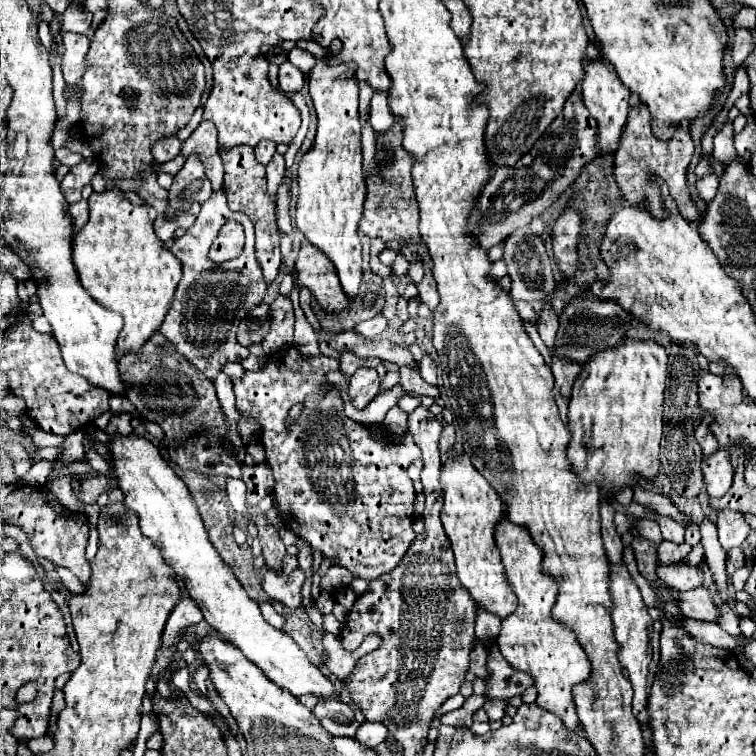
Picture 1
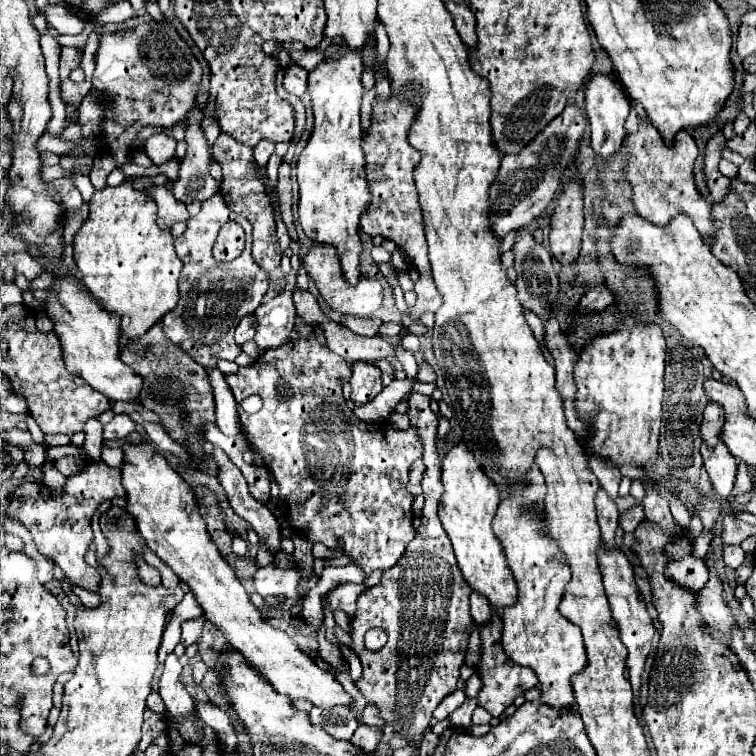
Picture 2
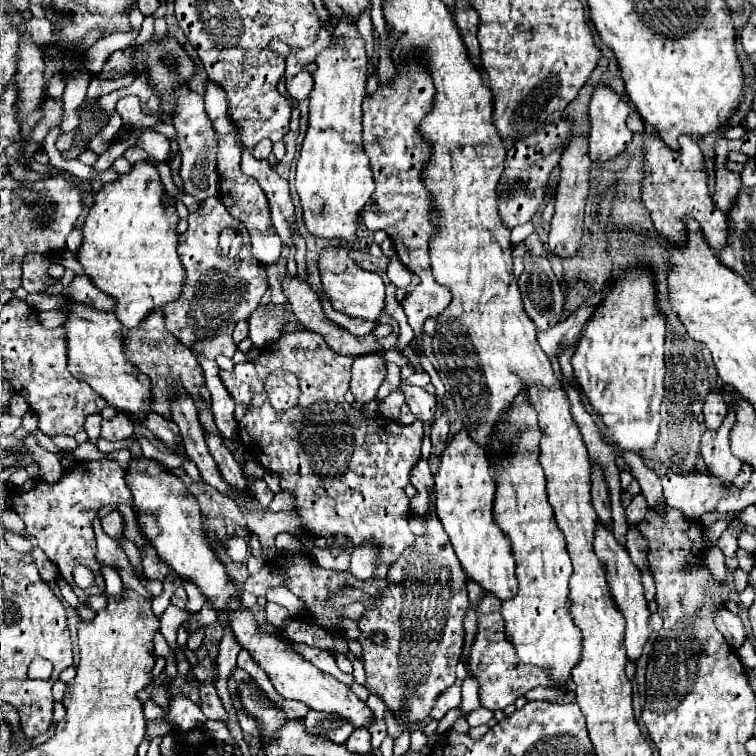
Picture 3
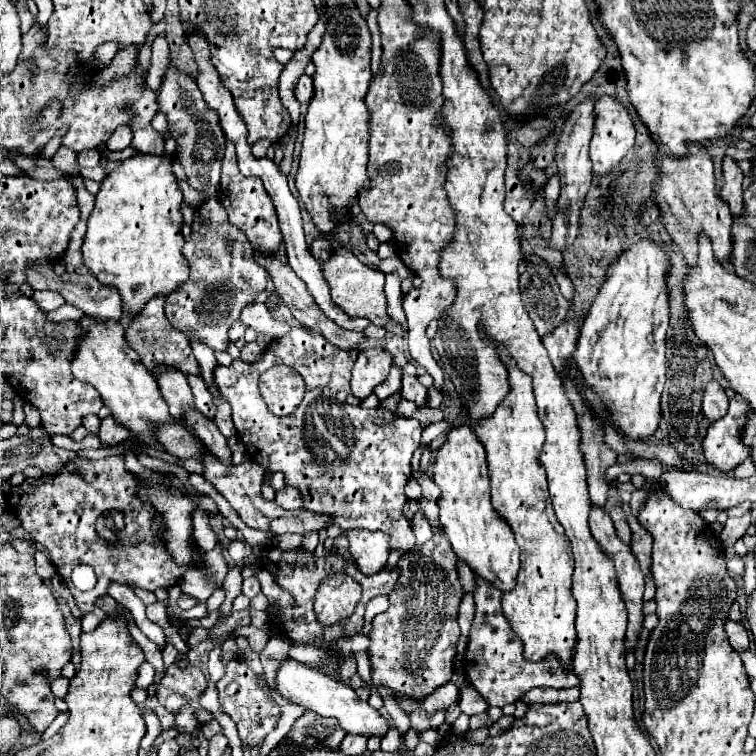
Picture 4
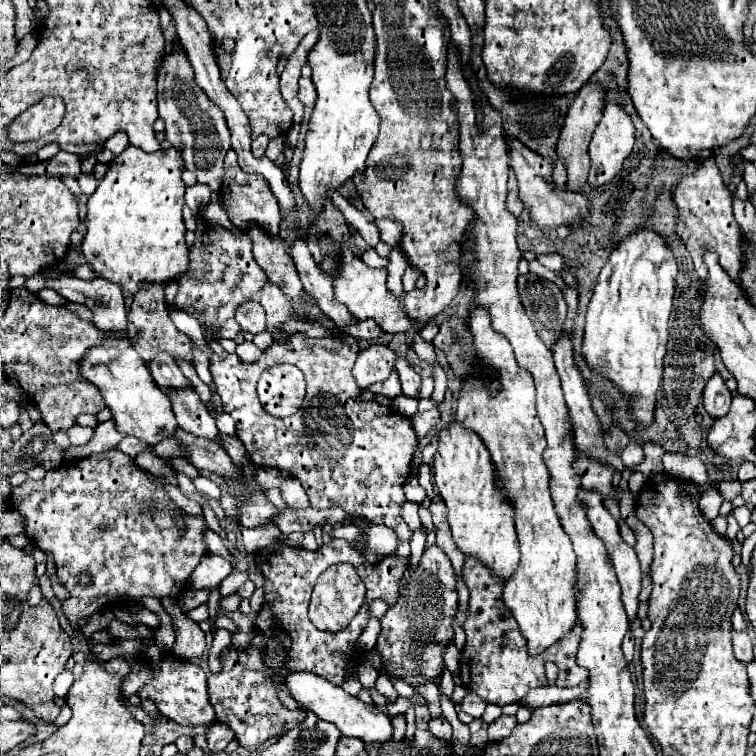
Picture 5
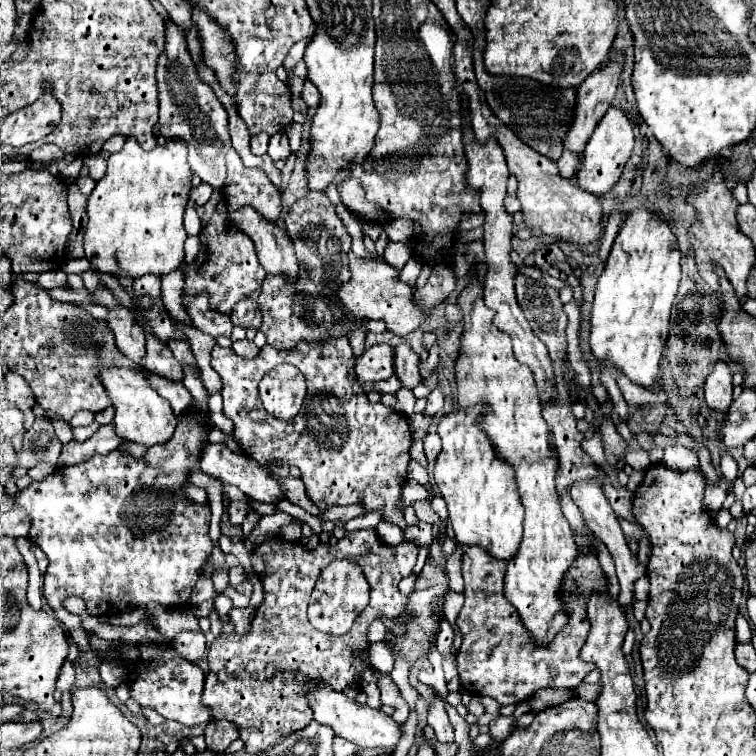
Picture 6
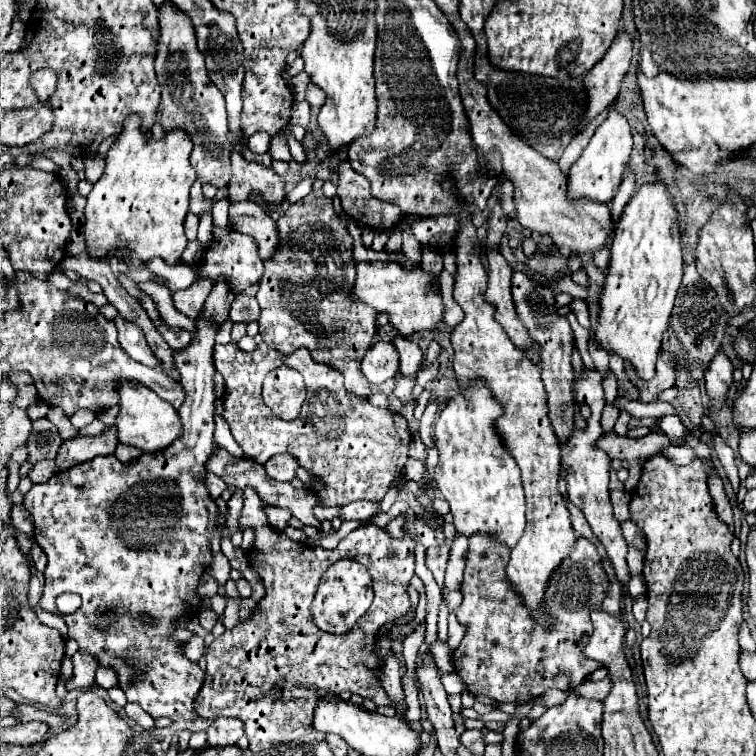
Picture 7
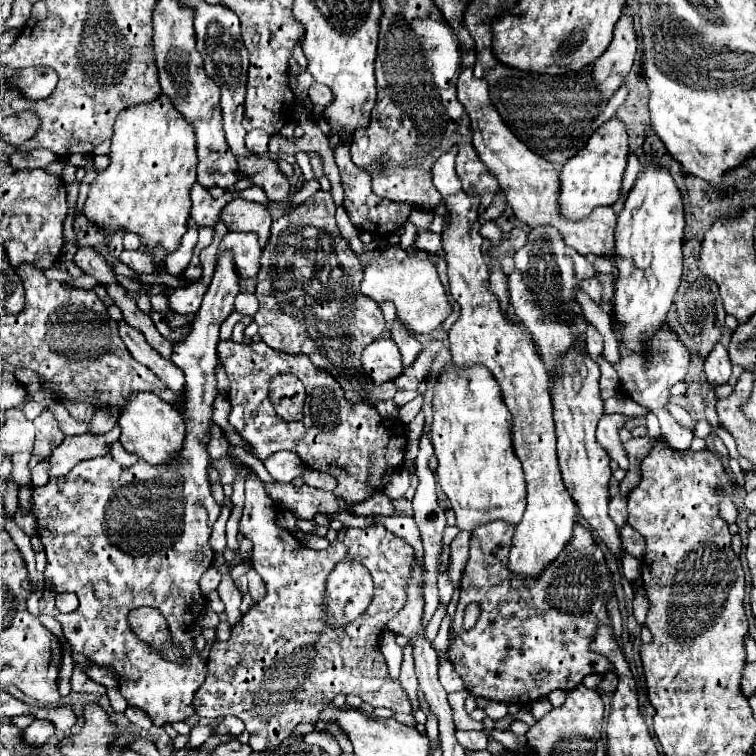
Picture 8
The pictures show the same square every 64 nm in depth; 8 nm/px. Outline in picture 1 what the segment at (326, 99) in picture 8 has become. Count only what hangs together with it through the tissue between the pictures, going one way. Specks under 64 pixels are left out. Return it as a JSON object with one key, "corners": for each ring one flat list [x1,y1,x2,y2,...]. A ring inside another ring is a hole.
{"corners":[[288,60,280,64,280,70,278,70,278,82,280,82,280,88,284,92,288,90,300,90,302,84,304,84,304,74,294,66,290,64]]}

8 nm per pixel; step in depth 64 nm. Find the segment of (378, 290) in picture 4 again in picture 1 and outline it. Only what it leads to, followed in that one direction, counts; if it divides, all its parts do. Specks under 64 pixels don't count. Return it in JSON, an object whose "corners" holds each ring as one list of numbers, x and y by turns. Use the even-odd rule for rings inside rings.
{"corners":[[302,240,300,244,300,252,294,262,294,272,294,286,298,290,310,290,320,310,336,314,346,310,346,304,350,304,338,284,338,276,334,276,334,266,308,240]]}

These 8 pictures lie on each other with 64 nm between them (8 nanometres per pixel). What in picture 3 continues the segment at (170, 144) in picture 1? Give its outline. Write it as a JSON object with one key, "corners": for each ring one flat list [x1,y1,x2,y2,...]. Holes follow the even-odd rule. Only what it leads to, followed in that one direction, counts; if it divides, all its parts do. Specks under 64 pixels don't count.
{"corners":[[146,130,142,134,142,138,138,140,138,146,154,160,154,162,166,162,170,156,170,138,154,132,154,130]]}

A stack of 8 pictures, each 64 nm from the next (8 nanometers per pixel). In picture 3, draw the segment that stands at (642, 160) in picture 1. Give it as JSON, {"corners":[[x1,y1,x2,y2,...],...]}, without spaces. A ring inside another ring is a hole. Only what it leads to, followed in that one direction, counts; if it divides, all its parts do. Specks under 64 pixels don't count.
{"corners":[[644,136,644,180,640,186,640,200,644,208,648,210,654,226,658,232,662,232,668,240,682,244,684,240,684,228,682,228,682,216,690,214,702,228,704,238,708,244,720,252,720,248,726,242,726,214,716,208,708,194,706,186,706,174,702,170,704,156,690,136,678,138,680,148,668,150,668,146,658,136]]}

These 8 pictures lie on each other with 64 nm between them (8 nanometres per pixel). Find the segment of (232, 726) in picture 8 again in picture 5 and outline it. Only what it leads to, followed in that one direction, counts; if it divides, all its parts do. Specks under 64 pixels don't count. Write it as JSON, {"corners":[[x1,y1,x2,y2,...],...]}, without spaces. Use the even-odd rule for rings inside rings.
{"corners":[[214,722,208,726,206,730,206,738,208,738,208,748,212,752,224,752,224,748,236,738,234,732,230,730,228,724,224,722]]}

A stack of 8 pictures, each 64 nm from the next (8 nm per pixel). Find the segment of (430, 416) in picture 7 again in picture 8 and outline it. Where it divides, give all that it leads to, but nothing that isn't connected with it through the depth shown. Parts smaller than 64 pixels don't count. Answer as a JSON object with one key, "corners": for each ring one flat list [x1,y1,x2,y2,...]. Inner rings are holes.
{"corners":[[426,434,420,436,420,452,416,456,416,474,418,474,418,488,416,488,416,494,414,494,414,500,412,500,412,506,414,506,414,520,422,532,422,542,424,542,424,552,426,552,426,578,428,578,428,584,424,586,424,598,426,598,426,606,424,606,424,628,428,624,428,620,432,618,434,610,438,608,438,588,436,588,436,568,438,568,438,556,442,552,442,532,444,532,444,526,446,526,446,518,444,518,444,510,438,506,438,498,436,498,436,478,432,474,432,470,428,468,428,460,432,456,432,442,426,438]]}

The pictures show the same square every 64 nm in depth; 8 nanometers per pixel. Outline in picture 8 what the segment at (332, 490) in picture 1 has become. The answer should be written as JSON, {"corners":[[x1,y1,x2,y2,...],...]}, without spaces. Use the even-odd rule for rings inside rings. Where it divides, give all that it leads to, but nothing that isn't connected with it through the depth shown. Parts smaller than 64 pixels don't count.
{"corners":[[232,340,226,342,218,342,218,362,224,368,228,380,230,380,230,388,228,388,228,402,232,406,228,422,232,428,236,428,236,432,240,434,240,438,248,444,248,452,252,456,256,456,258,460,266,460,270,454,278,452,278,450,290,450,294,454,298,454,298,458,306,464,306,468,310,470,318,470,318,472,328,472,336,478,336,490,334,496,342,498,346,504,354,504,360,502,362,498,370,498,376,492,382,492,384,486,388,484,390,474,402,466,404,462,404,450,406,450,406,434,404,434,404,424,398,418,386,418,380,416,376,412,376,408,372,408,366,402,350,402,344,396,344,390,340,388,340,384,336,382,336,378,326,372,320,366,314,366,310,362,310,358,306,354,282,354,282,352,274,352,268,344,264,342,252,342,248,344,236,344],[282,372,290,372,296,378,300,378,306,386,306,410,304,410,304,422,284,422,282,418,276,414,272,402,268,400,268,386,270,380]]}

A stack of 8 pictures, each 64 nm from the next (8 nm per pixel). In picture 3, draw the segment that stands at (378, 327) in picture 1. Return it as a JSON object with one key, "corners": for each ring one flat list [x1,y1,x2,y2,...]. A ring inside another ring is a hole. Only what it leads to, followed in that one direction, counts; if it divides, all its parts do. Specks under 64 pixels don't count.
{"corners":[[322,296,322,304,324,304,324,312,326,316,340,324,342,328,346,328,350,334,354,336,366,336,366,334,372,334,372,330,376,328,376,322,368,322,368,320,358,320,358,318,350,318,346,314,340,314,340,312,334,312,334,308,330,308,330,302,326,300,326,296]]}

